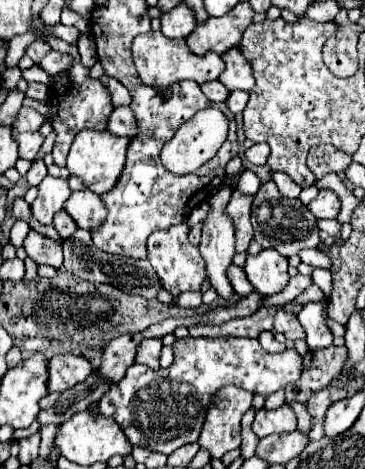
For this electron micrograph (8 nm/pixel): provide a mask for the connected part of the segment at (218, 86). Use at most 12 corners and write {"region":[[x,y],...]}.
{"region":[[218,79],[202,85],[204,93],[214,103],[226,101],[230,91]]}

